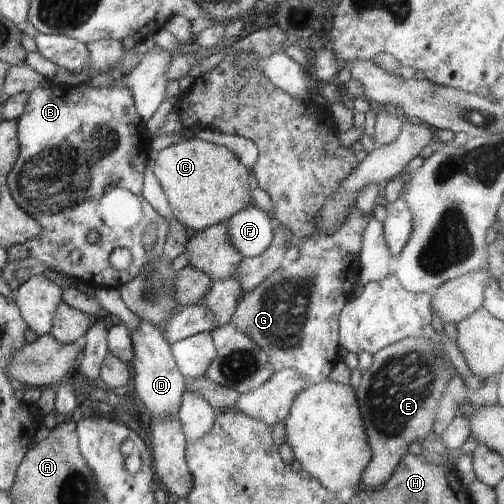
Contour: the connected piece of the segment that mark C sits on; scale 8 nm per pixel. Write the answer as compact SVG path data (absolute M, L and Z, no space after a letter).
M195 138L172 144L169 148L160 151L153 167L153 174L166 194L172 213L191 233L205 230L214 224L225 223L235 213L253 204L248 183L250 172L228 148Z

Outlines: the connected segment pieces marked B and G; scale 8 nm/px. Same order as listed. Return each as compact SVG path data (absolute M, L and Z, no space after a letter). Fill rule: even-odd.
M114 72L110 77L104 78L102 84L94 85L92 82L79 83L78 85L61 85L61 84L50 84L46 87L39 87L32 90L27 94L27 100L24 104L24 109L22 115L18 118L17 122L17 136L18 142L20 144L20 156L17 163L8 173L8 186L9 192L13 196L13 200L17 202L18 206L28 213L33 220L40 222L41 232L37 238L31 239L26 243L18 244L17 246L11 247L6 250L7 261L13 259L22 258L32 258L38 263L44 264L48 269L56 271L64 277L69 277L70 279L77 280L83 284L92 285L96 289L120 289L125 287L127 283L132 280L137 279L146 264L149 263L151 259L156 259L163 256L163 247L168 237L169 223L166 218L163 218L144 198L141 196L141 187L143 184L143 173L146 169L146 162L149 158L149 153L151 152L152 138L148 135L149 129L147 124L144 123L138 116L136 102L133 100L133 94L130 90L123 85L118 84L118 80L124 78L122 74L117 74ZM150 223L156 224L156 244L151 252L146 252L144 250L144 245L141 242L141 236L144 233L144 229ZM90 230L97 230L99 233L98 242L95 244L90 244L88 242L86 235ZM115 248L128 249L132 253L132 262L128 266L127 270L116 270L110 264L110 255ZM72 250L78 250L80 252L80 260L74 262L70 253Z
M354 206L346 222L336 232L330 235L314 234L295 243L299 249L299 258L295 262L285 263L255 290L242 296L230 324L245 333L267 355L273 372L294 370L308 385L317 384L330 375L338 362L339 315L358 289L357 254L361 248L364 228L372 217L373 210L370 215L360 215Z

